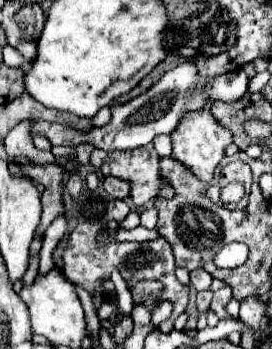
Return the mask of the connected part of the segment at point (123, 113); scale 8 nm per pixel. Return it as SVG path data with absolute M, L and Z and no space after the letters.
M186 61L186 63L180 63L172 71L166 71L148 89L148 93L142 93L136 99L130 99L126 103L112 103L110 105L112 119L104 127L94 127L88 133L82 133L82 131L76 131L68 125L36 121L32 125L32 133L46 135L52 141L52 145L78 147L80 143L90 143L90 145L104 149L104 151L130 151L130 149L136 149L136 147L150 143L156 135L172 133L184 113L200 111L206 107L208 101L234 103L246 93L246 89L248 89L248 75L242 69L232 71L232 73L224 73L218 77L200 77L198 67L192 61Z

